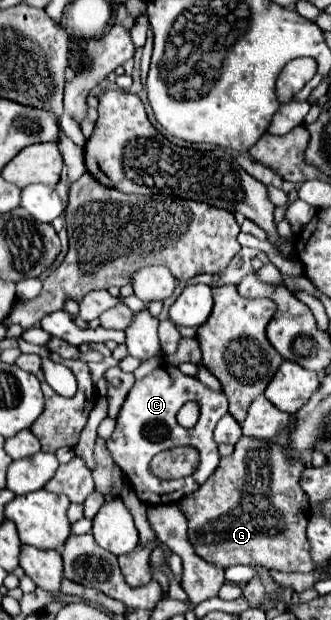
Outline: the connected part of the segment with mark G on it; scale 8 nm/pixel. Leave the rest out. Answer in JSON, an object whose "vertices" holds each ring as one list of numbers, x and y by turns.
{"vertices":[[243,436,235,444,235,452,221,458,219,468,197,490,179,500,189,524,189,542,193,542,195,554,217,568,229,568,235,564,261,564,269,570,281,572,311,572,311,556,307,546,307,494,299,480,305,470,305,462,291,458,287,448,273,440,257,440]]}

